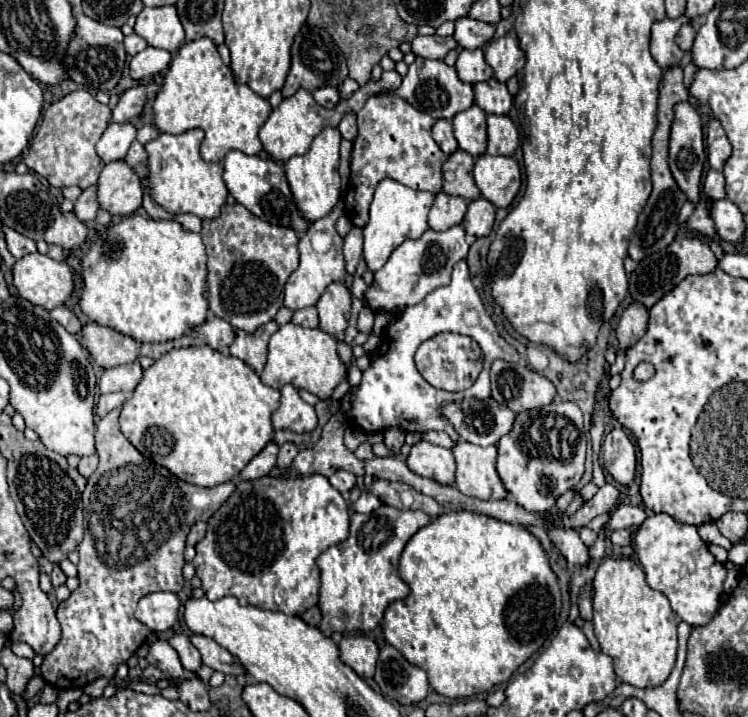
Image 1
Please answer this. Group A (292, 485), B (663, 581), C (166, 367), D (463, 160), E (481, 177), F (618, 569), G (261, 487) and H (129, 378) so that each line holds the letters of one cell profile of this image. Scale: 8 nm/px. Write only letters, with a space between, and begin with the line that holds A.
A G
B
C
D
E
F
H

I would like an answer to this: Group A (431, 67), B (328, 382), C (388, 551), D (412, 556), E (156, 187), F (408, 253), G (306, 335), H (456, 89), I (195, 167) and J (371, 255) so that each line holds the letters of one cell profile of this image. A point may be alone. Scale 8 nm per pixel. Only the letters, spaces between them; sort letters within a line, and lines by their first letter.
A H
B G
C
D
E I
F
J

